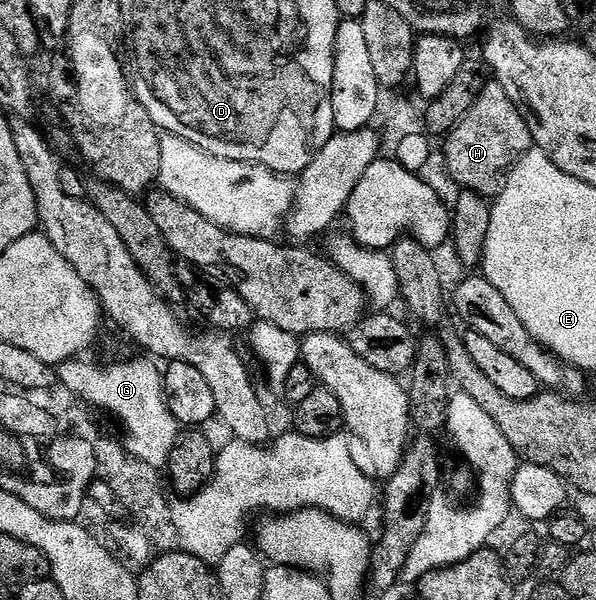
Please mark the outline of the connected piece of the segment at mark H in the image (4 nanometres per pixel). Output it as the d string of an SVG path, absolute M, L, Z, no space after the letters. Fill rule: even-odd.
M489 81L477 97L473 109L465 113L458 127L448 131L442 144L447 158L448 171L453 181L464 191L472 191L484 197L494 197L503 189L505 176L515 162L532 150L531 134L525 117L513 105L509 93L500 83Z

